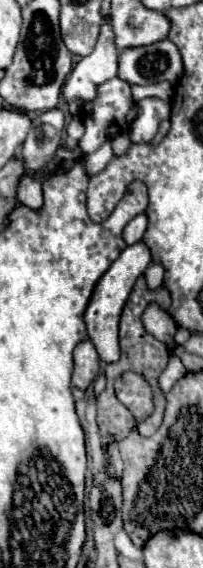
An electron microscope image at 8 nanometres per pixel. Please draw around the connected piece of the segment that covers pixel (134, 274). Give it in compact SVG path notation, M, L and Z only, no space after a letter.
M143 242L127 246L119 254L119 258L109 266L109 270L99 278L99 282L89 298L89 304L85 310L85 324L87 324L91 342L95 344L97 352L99 352L99 358L105 362L119 360L119 318L121 318L123 306L135 286L135 280L145 272L149 262L151 262L151 252Z

